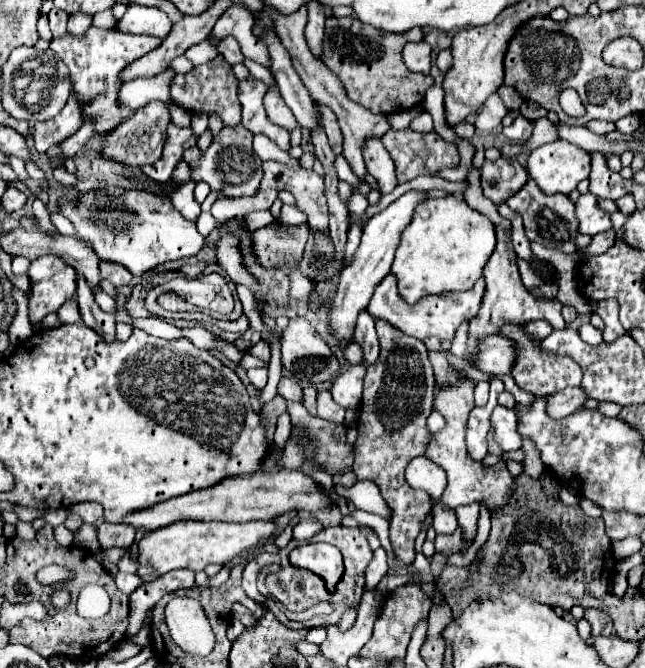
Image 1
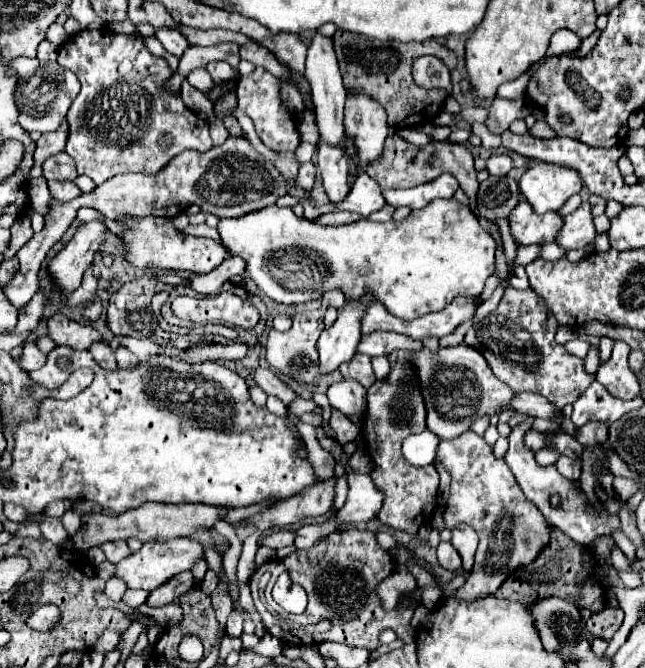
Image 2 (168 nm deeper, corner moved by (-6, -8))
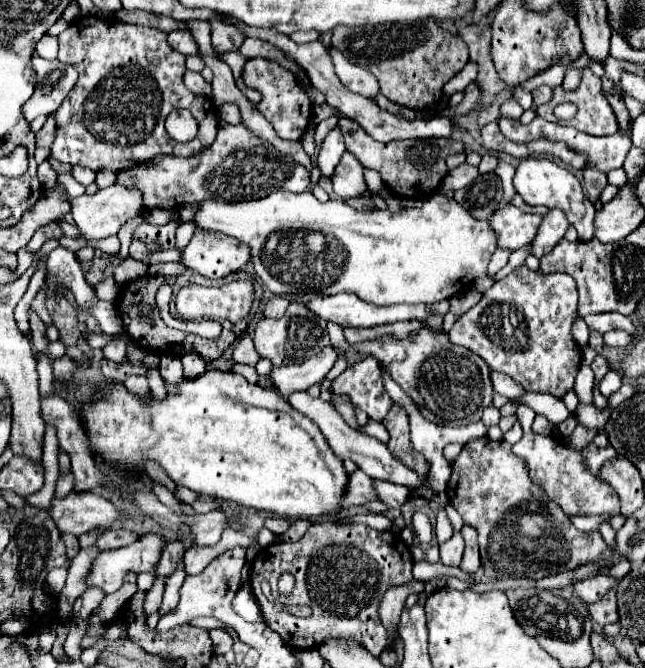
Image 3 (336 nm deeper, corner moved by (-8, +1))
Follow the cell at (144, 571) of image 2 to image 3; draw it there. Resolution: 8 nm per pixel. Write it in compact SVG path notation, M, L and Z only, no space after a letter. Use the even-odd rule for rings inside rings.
M144 535L140 541L128 547L100 551L98 557L92 561L86 585L102 589L106 595L116 593L122 587L128 571L136 573L152 571L152 567L160 559L164 545L166 541L160 539L158 535Z

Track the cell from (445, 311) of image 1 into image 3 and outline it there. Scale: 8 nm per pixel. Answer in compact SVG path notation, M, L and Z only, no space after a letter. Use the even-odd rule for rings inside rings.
M338 293L338 295L330 295L330 297L316 297L308 303L304 303L312 313L316 313L318 317L332 321L340 327L376 327L376 325L384 325L384 323L394 323L394 321L410 321L410 319L426 319L428 313L440 313L444 315L448 311L448 301L440 301L434 305L388 305L388 307L376 307L376 305L368 305L364 301L360 301L356 295L350 293Z

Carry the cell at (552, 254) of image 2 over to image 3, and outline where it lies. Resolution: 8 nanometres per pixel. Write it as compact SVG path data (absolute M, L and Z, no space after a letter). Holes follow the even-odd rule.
M526 245L516 251L513 251L509 257L506 266L492 277L494 282L503 279L510 273L513 273L518 267L520 267L520 265L523 265L525 263L525 259L529 255L530 255L530 245Z

